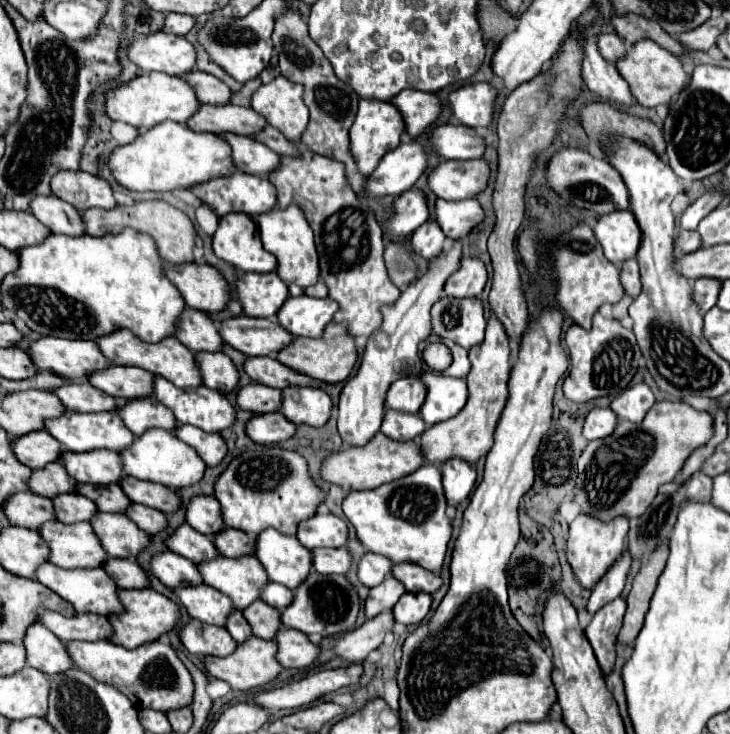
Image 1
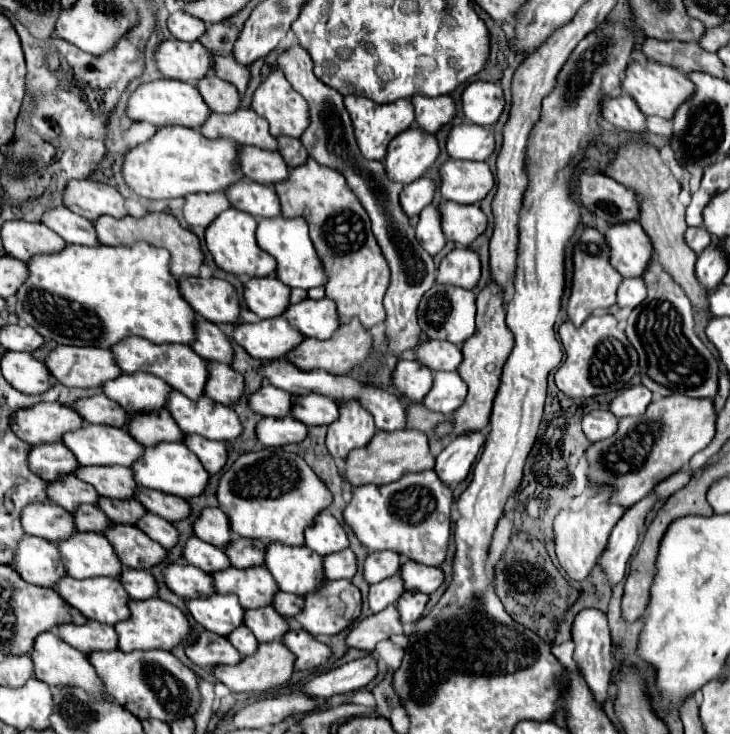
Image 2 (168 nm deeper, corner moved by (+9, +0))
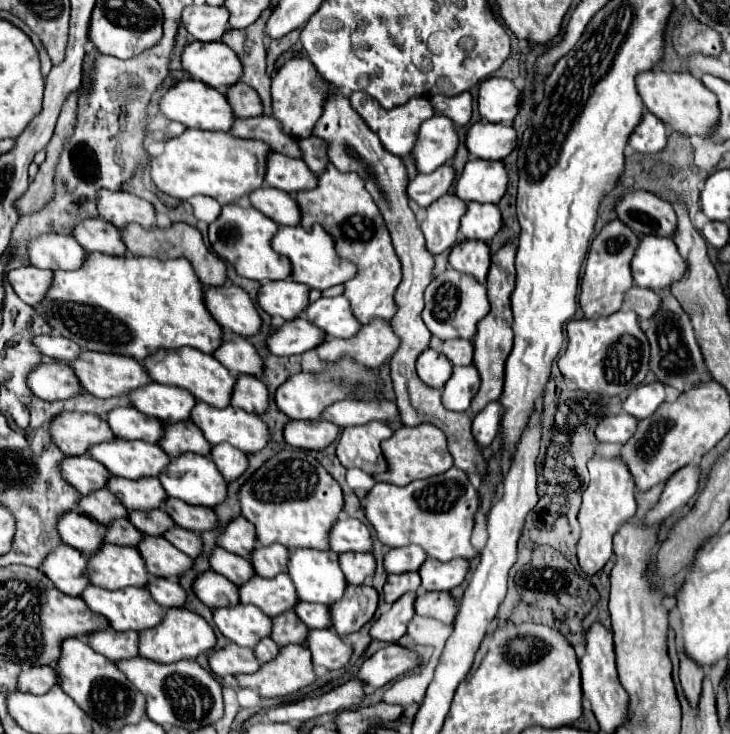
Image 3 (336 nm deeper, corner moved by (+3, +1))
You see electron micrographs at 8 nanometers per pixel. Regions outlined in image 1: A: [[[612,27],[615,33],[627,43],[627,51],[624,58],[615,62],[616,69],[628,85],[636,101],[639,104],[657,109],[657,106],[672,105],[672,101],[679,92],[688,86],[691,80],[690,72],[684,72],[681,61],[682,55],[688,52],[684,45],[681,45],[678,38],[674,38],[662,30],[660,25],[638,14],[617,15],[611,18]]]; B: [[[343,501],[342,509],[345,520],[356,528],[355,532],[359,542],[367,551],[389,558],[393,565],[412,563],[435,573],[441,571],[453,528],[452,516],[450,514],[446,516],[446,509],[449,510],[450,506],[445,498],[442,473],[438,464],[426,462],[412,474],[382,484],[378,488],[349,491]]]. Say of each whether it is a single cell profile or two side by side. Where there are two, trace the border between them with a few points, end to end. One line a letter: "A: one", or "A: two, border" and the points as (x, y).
A: two, border (628, 46), (641, 39), (649, 39), (680, 57)
B: one

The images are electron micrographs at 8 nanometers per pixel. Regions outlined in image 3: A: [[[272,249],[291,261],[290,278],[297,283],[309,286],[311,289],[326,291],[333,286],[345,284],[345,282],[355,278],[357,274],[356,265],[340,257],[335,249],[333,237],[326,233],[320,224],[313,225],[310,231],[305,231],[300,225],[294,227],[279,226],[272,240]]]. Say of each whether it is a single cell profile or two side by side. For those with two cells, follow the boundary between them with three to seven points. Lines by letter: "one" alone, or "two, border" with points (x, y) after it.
A: one

